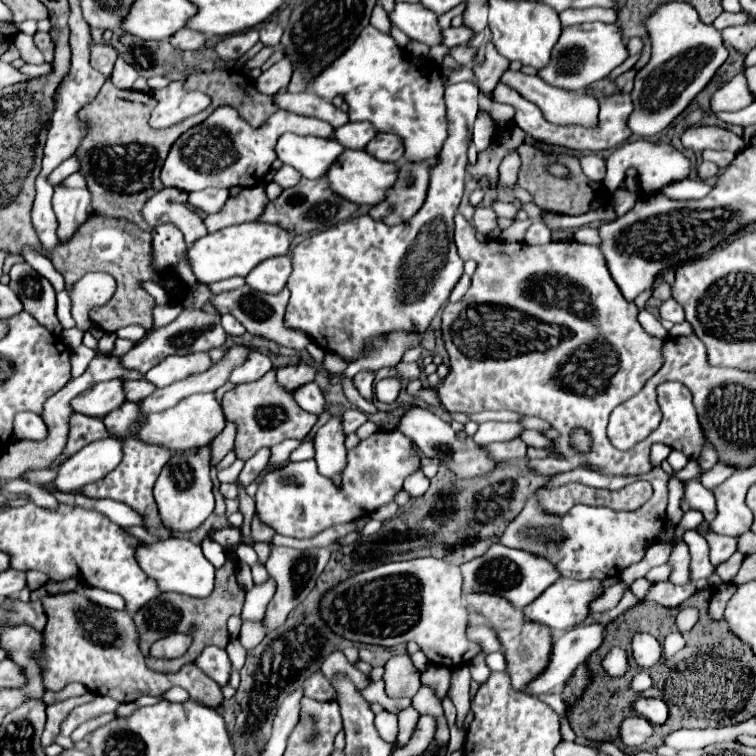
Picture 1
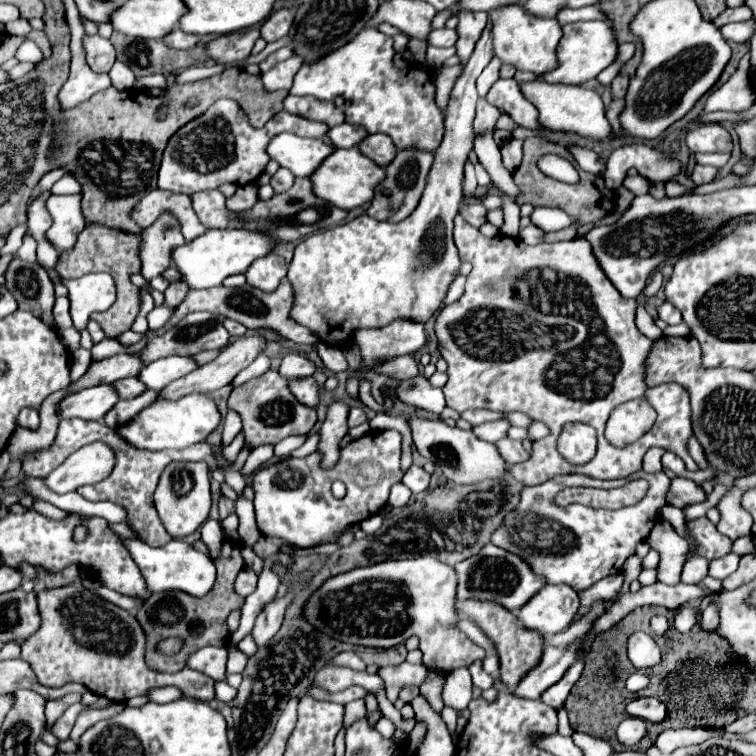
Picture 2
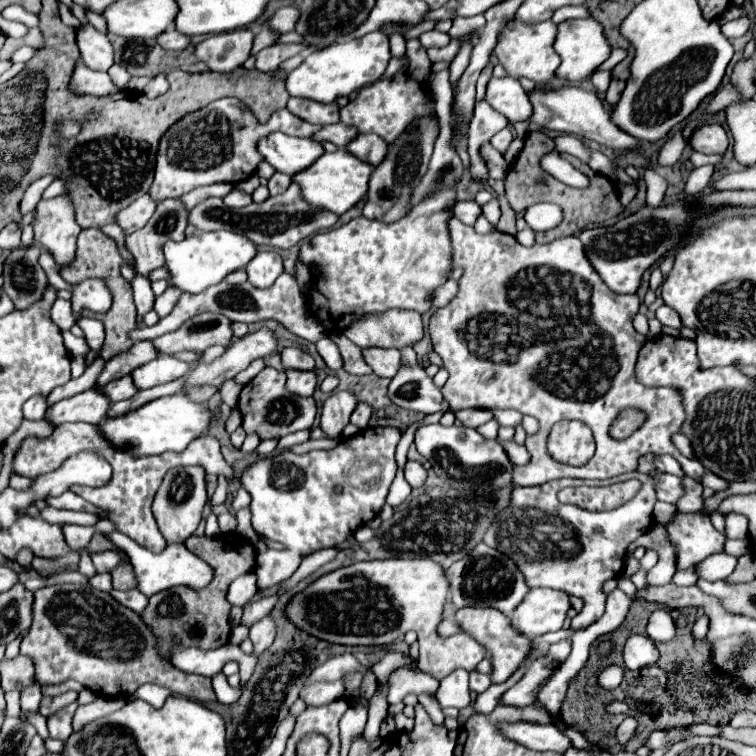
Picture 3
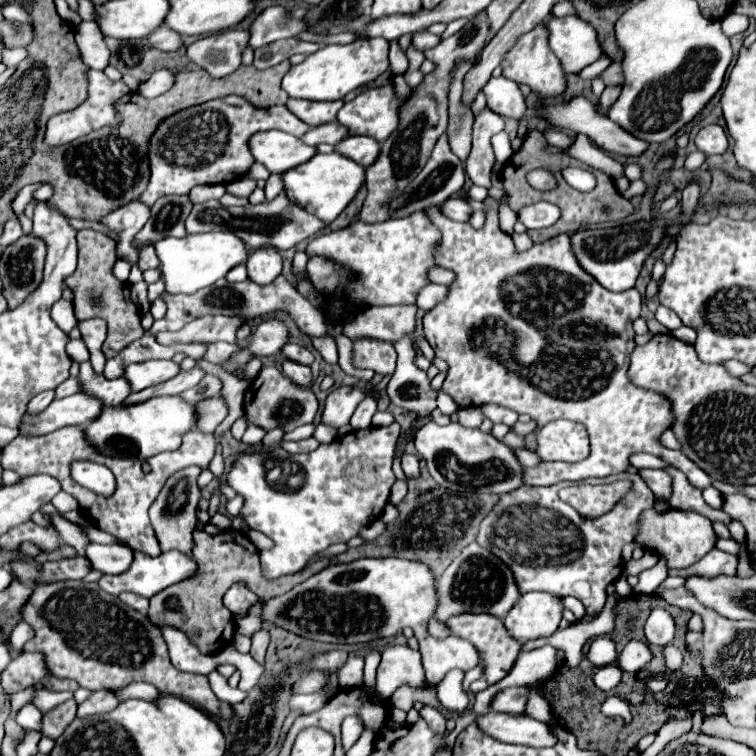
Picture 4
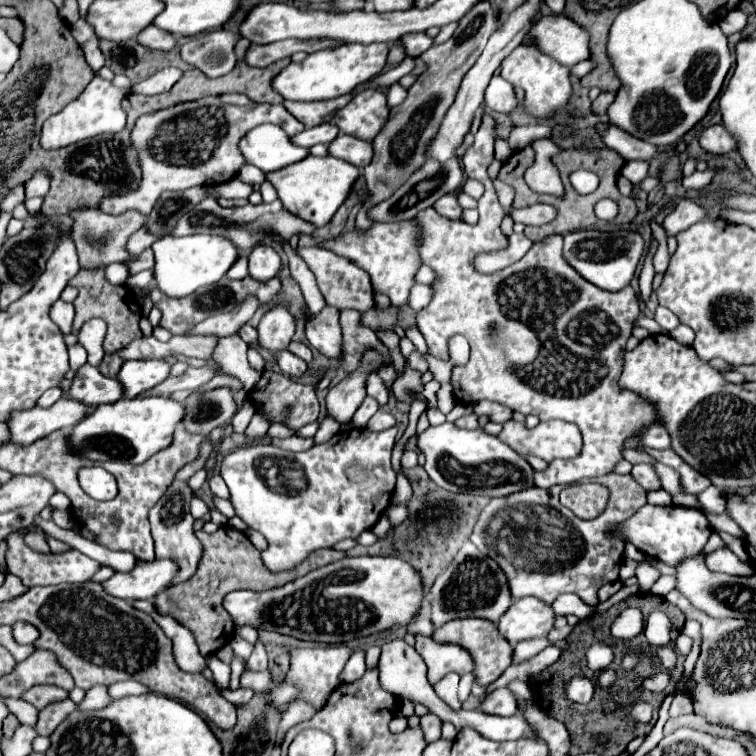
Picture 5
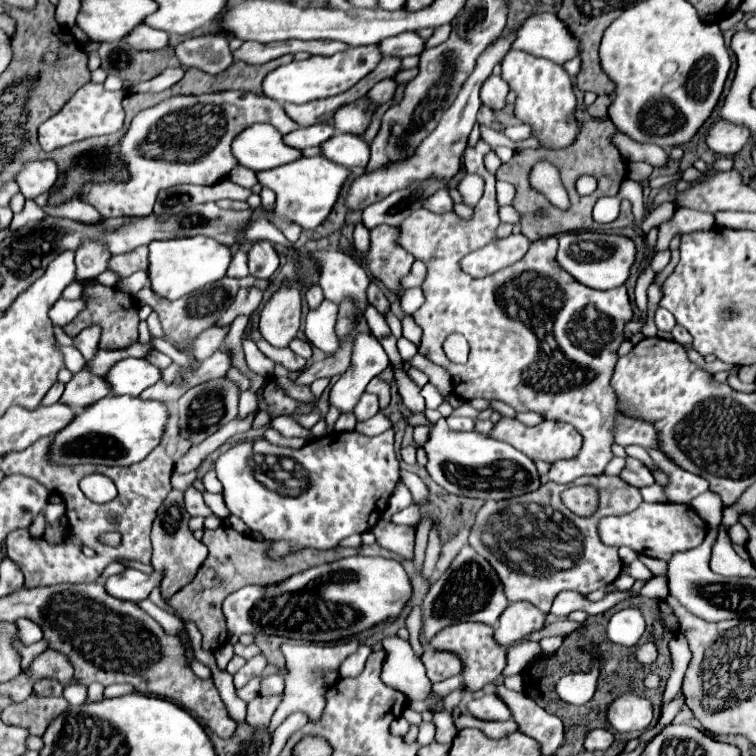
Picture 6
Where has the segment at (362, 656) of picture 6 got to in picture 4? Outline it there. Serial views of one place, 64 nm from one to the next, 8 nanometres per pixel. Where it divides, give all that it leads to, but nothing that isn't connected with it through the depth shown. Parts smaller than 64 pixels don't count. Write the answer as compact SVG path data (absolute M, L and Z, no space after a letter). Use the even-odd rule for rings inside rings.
M350 656L348 662L346 662L346 666L338 674L340 686L344 686L344 688L360 686L362 684L362 670L364 670L364 658Z

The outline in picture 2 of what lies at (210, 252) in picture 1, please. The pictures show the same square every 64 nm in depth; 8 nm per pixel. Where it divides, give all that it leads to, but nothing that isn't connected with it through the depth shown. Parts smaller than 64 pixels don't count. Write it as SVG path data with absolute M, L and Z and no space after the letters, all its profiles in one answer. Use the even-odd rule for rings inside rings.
M206 230L202 236L194 238L192 242L186 242L182 246L172 248L170 258L176 270L182 276L182 282L188 284L192 290L212 288L220 286L226 276L232 274L244 274L246 268L260 256L268 254L274 248L274 242L266 236L260 236L256 232L244 232L244 230Z

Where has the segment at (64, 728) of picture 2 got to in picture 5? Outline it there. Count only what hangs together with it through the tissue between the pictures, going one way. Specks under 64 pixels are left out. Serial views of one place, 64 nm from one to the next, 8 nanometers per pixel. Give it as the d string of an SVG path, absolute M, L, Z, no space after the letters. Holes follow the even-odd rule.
M70 698L44 706L38 714L38 724L36 724L38 734L48 736L56 728L56 724L60 724L60 720L64 720L72 710L74 710L74 702Z

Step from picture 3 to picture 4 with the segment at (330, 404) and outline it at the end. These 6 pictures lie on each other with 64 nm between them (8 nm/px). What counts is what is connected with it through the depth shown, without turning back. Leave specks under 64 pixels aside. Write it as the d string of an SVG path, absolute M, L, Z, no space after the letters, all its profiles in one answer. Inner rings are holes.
M340 386L340 388L332 388L328 398L326 398L326 406L324 406L324 414L322 414L322 422L334 428L346 426L356 410L356 406L360 404L360 400L364 400L366 394L356 388L356 386Z

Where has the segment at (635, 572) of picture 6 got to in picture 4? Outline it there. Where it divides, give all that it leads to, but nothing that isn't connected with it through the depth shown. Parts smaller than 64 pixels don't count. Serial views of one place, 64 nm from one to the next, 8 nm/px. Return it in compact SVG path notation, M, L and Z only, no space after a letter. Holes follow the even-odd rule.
M660 558L660 560L658 560L658 564L656 564L654 568L644 570L644 572L640 572L640 574L638 574L640 582L636 584L634 592L636 592L636 594L652 594L652 592L658 588L658 584L668 576L668 572L666 572L666 570L668 570L666 560L664 560L664 558Z

